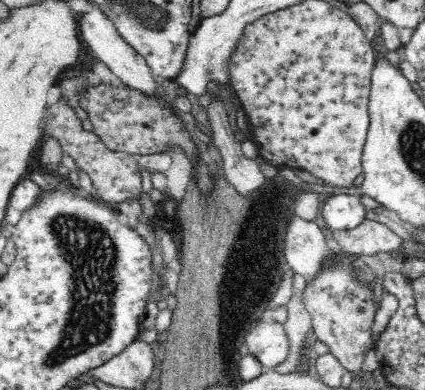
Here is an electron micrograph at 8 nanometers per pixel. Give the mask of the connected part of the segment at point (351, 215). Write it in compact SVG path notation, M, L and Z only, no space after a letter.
M348 190L331 192L320 210L322 220L332 230L346 230L358 226L360 221L366 219L366 212L360 197L348 194Z

